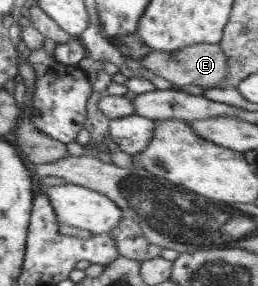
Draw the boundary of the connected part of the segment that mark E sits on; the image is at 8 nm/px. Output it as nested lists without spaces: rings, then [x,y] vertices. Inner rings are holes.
[[[200,43],[175,51],[150,49],[148,55],[138,59],[138,62],[142,64],[144,70],[148,70],[160,78],[165,78],[178,87],[194,85],[202,88],[215,88],[223,82],[228,73],[228,60],[219,43]]]

